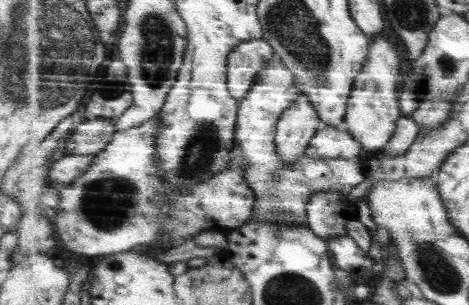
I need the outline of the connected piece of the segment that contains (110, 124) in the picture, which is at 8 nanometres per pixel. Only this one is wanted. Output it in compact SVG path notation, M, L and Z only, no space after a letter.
M88 119L70 136L66 149L74 155L99 154L110 145L118 130L115 120Z

